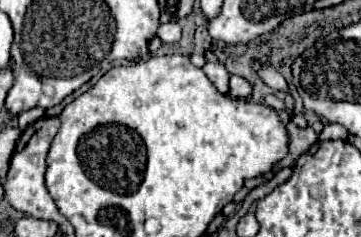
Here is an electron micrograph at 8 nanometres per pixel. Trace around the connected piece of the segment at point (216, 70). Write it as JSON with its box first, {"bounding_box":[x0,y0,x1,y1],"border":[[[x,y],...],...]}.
{"bounding_box":[203,63,249,101],"border":[[[207,63],[207,65],[203,67],[203,71],[205,71],[205,75],[209,77],[209,81],[211,81],[223,95],[227,95],[227,97],[231,97],[231,99],[237,99],[237,101],[249,101],[249,97],[235,97],[235,95],[231,95],[231,89],[229,89],[229,77],[231,77],[231,73],[227,71],[225,65],[221,65],[221,63]]]}

